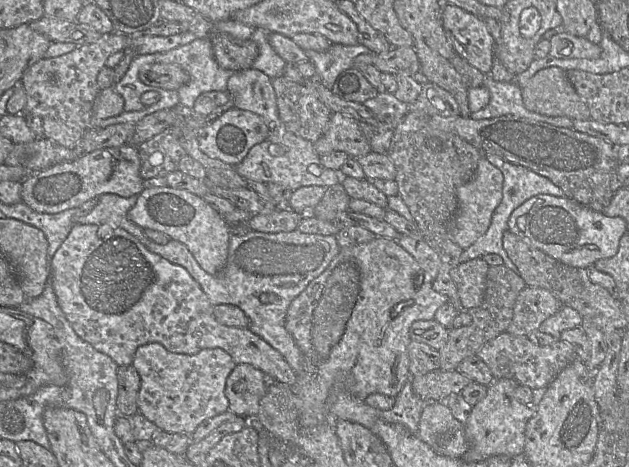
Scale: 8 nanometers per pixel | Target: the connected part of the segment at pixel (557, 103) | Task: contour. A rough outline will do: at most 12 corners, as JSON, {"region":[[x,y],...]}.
{"region":[[557,66],[522,88],[524,106],[550,117],[590,119],[590,110]]}

